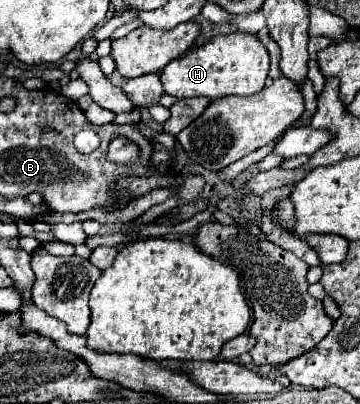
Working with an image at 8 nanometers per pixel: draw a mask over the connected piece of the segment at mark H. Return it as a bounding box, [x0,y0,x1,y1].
[162,32,270,100]

